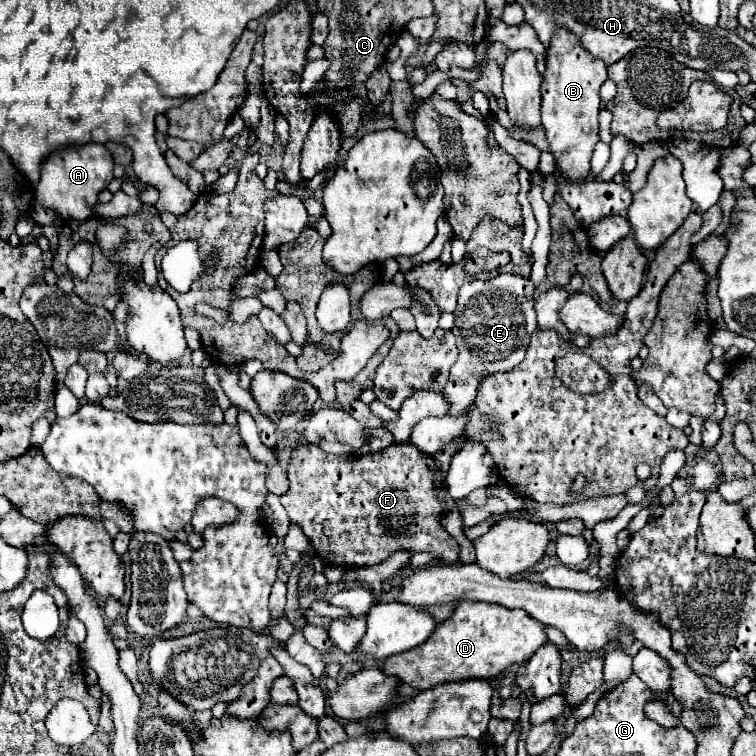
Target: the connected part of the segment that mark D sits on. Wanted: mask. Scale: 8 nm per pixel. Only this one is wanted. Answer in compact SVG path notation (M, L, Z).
M458 602L454 614L438 624L430 640L408 652L386 658L383 672L418 690L460 680L492 680L500 678L514 664L530 660L546 642L546 626L526 616L522 610L508 610L486 602Z

